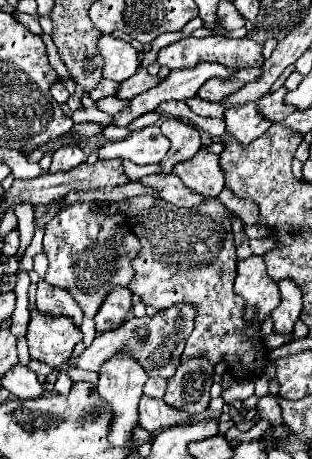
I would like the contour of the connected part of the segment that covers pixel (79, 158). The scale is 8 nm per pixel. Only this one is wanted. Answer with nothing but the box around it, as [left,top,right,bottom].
[50,143,84,173]

